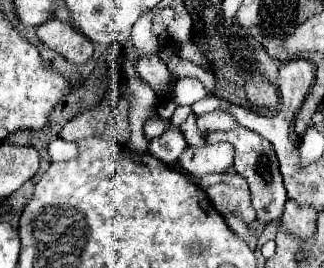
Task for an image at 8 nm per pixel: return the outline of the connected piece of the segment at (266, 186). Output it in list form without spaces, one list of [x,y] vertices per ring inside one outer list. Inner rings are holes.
[[[236,127],[228,133],[212,133],[208,135],[208,141],[212,139],[218,139],[218,141],[230,141],[236,149],[234,153],[234,169],[248,181],[250,185],[250,191],[252,191],[252,205],[258,213],[258,221],[262,223],[268,223],[268,221],[274,221],[278,217],[282,217],[282,209],[284,209],[284,203],[286,203],[286,189],[284,189],[284,183],[282,183],[282,175],[280,175],[280,169],[278,169],[278,159],[276,159],[276,153],[270,145],[270,141],[266,141],[264,137],[260,137],[258,133],[246,129],[246,127]]]

